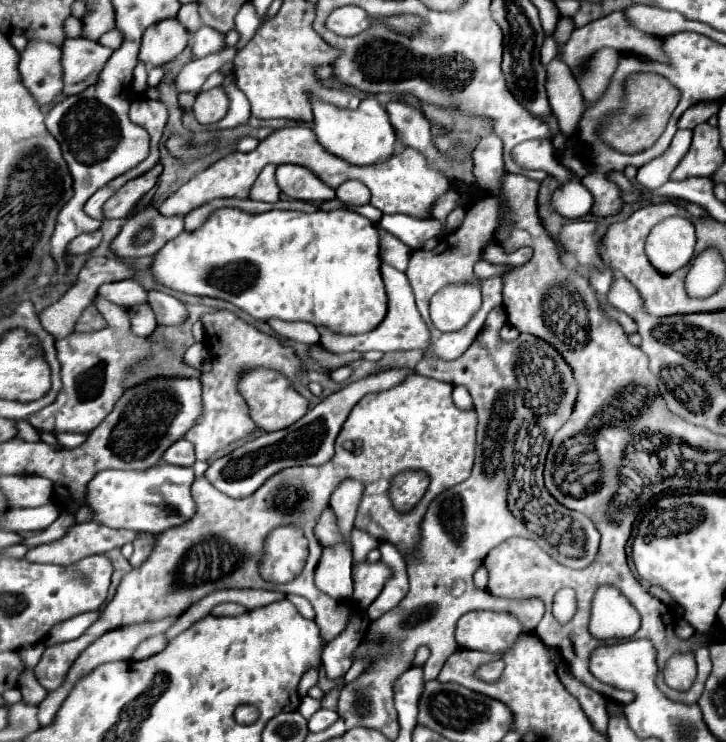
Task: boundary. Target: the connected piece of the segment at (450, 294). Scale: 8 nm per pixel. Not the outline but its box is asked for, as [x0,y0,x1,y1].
[430,284,480,331]

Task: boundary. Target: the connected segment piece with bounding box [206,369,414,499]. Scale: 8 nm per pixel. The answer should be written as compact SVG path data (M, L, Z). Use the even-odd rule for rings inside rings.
M390 369L380 375L370 375L366 379L346 385L338 393L332 393L330 397L320 401L316 407L312 407L300 421L292 423L288 429L262 433L260 437L246 441L242 447L234 449L232 453L216 459L208 467L206 479L222 493L226 493L234 499L242 499L242 497L252 495L268 477L276 475L278 471L282 471L286 467L322 465L322 463L330 461L334 455L334 441L336 441L348 413L352 411L352 407L370 391L384 391L384 389L390 389L390 387L402 383L408 377L408 373L414 373L414 371L412 369Z

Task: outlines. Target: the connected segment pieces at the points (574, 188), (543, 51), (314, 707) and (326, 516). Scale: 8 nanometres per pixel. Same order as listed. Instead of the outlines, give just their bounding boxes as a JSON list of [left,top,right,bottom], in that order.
[[552,181,594,219],[540,36,558,66],[298,697,322,719],[316,507,344,545]]

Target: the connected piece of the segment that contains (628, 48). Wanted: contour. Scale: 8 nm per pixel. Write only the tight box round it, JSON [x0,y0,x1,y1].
[560,10,666,79]

